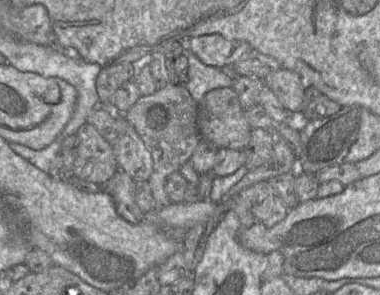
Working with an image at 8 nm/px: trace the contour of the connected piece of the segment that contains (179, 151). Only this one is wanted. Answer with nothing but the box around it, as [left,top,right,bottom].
[125,84,201,210]

